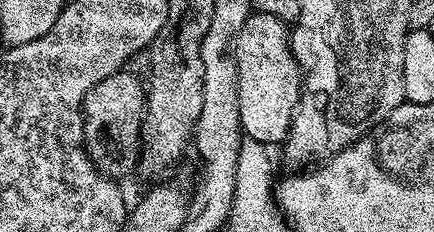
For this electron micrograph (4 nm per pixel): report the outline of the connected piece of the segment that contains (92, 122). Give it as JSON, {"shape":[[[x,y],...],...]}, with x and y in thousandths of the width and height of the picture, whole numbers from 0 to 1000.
{"shape":[[[281,297],[256,332],[237,332],[219,384],[200,401],[191,448],[196,500],[196,655],[240,754],[297,754],[320,703],[325,642],[325,517],[334,509],[339,375],[297,297]]]}

